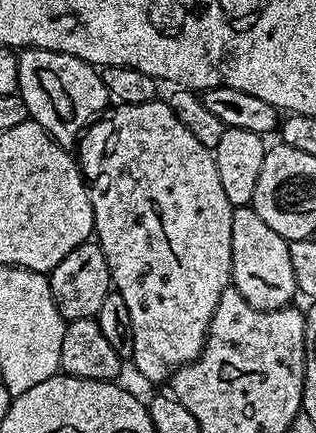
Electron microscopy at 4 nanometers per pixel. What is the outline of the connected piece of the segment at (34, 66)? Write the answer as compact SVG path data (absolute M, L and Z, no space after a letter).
M23 49L18 52L18 57L17 94L25 101L28 116L40 123L60 147L74 148L75 138L78 135L80 138L84 128L94 120L91 118L101 114L109 104L102 74L84 59L60 51Z

